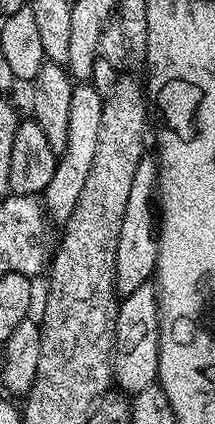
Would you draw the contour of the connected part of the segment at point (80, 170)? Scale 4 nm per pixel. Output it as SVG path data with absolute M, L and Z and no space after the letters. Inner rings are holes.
M90 81L77 82L72 88L68 150L57 158L54 177L50 177L50 185L46 185L42 196L45 212L53 224L63 225L70 213L74 213L74 205L78 205L86 177L90 177L90 165L94 165L94 152L98 150L98 133L102 130L104 100Z

